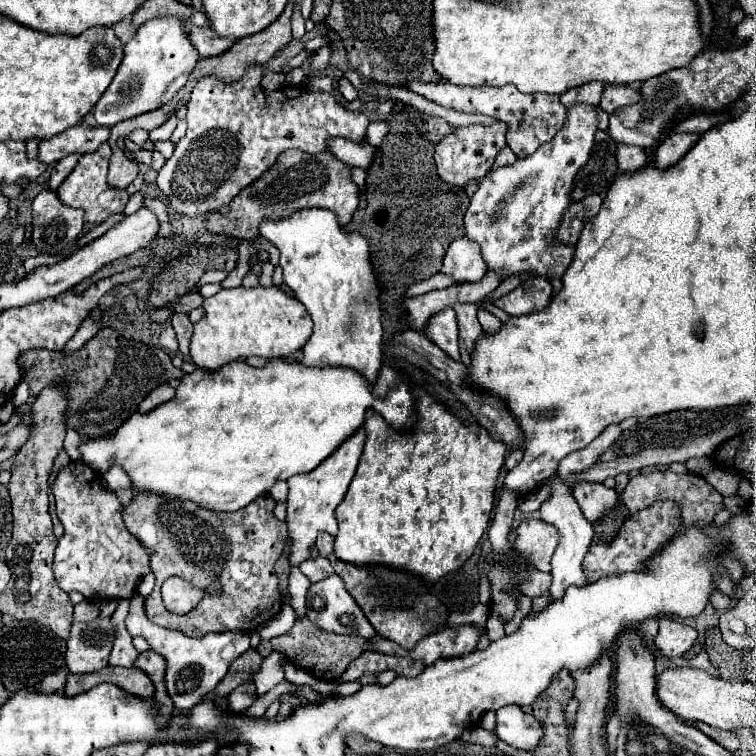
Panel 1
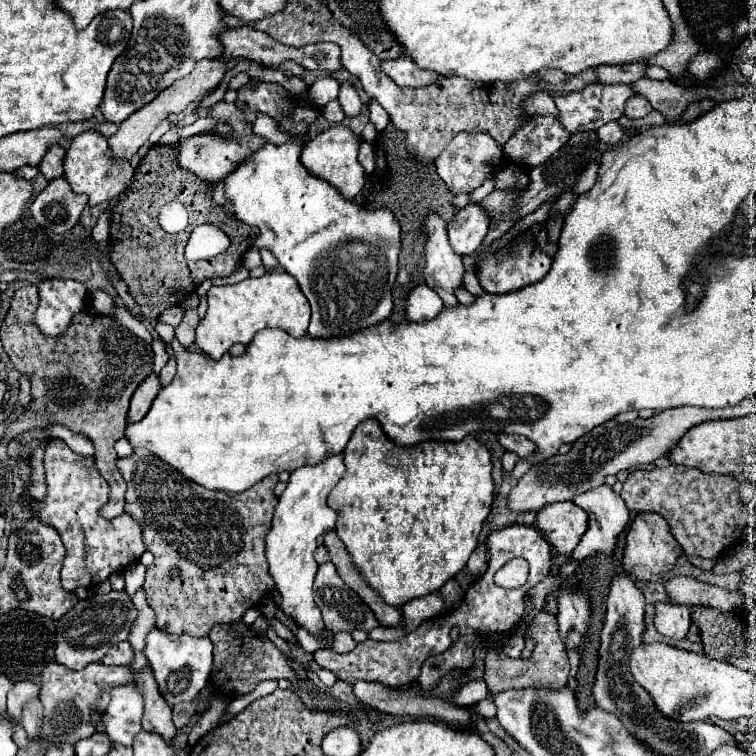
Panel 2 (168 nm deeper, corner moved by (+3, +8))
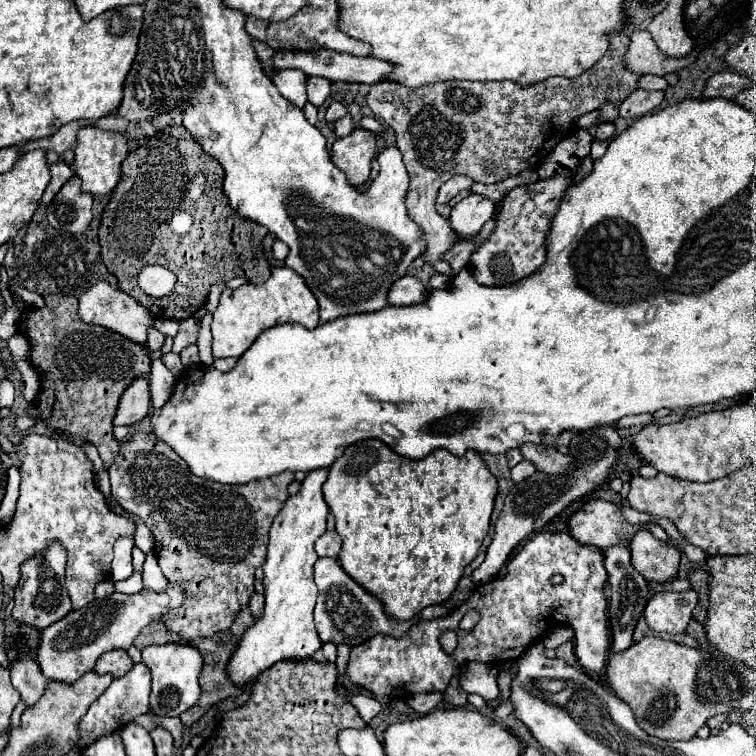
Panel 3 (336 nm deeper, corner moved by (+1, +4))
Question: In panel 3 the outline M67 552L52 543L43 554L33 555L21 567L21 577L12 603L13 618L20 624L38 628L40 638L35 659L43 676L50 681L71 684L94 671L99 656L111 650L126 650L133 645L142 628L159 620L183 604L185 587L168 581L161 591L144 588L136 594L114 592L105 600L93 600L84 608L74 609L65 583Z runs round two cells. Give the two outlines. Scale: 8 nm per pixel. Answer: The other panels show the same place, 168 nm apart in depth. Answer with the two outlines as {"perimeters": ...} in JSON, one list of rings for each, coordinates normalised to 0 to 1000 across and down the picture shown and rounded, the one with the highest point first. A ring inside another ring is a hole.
{"perimeters":[[[[69,718],[57,733],[44,734],[28,750],[28,763],[16,798],[17,817],[26,825],[54,832],[82,820],[98,807],[91,782],[86,771],[89,730],[78,718]]],[[[222,769],[221,776],[213,782],[189,776],[180,786],[151,783],[139,794],[126,792],[111,804],[98,806],[82,820],[53,833],[48,876],[57,894],[66,901],[98,903],[115,889],[124,888],[131,868],[147,860],[173,856],[188,831],[239,802],[245,791],[245,776]]]]}

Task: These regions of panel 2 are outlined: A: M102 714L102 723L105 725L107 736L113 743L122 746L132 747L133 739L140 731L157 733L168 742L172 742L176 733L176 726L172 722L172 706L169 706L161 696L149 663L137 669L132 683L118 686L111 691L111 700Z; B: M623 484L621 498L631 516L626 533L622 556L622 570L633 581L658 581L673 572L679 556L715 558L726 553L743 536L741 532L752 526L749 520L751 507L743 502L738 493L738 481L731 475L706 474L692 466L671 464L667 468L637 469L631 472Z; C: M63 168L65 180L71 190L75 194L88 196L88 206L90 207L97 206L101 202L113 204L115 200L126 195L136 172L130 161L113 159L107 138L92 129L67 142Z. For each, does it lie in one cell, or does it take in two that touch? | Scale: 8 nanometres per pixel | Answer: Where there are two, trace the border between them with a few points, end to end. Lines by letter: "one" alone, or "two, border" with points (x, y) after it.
A: two, border (135, 680), (143, 703), (141, 716), (142, 730)
B: two, border (632, 515), (638, 511), (656, 511), (660, 513), (667, 520), (674, 539), (684, 553)
C: one

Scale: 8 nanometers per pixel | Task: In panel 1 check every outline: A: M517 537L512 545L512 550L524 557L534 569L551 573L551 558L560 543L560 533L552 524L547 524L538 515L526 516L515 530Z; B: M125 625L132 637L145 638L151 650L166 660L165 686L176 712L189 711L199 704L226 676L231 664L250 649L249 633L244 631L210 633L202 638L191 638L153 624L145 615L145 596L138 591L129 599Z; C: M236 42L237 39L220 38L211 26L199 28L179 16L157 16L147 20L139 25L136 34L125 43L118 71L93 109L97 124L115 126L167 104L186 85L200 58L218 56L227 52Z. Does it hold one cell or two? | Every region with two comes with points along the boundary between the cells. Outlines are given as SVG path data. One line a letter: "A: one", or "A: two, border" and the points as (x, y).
A: one
B: one
C: two, border (190, 25), (188, 27), (188, 38), (201, 57)

